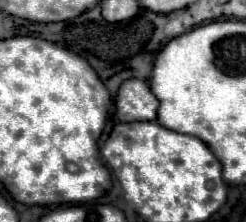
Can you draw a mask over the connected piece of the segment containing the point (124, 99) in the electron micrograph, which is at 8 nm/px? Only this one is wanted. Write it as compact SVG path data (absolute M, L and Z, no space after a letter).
M138 78L124 80L116 96L116 118L120 122L146 122L156 120L158 100L148 84Z

